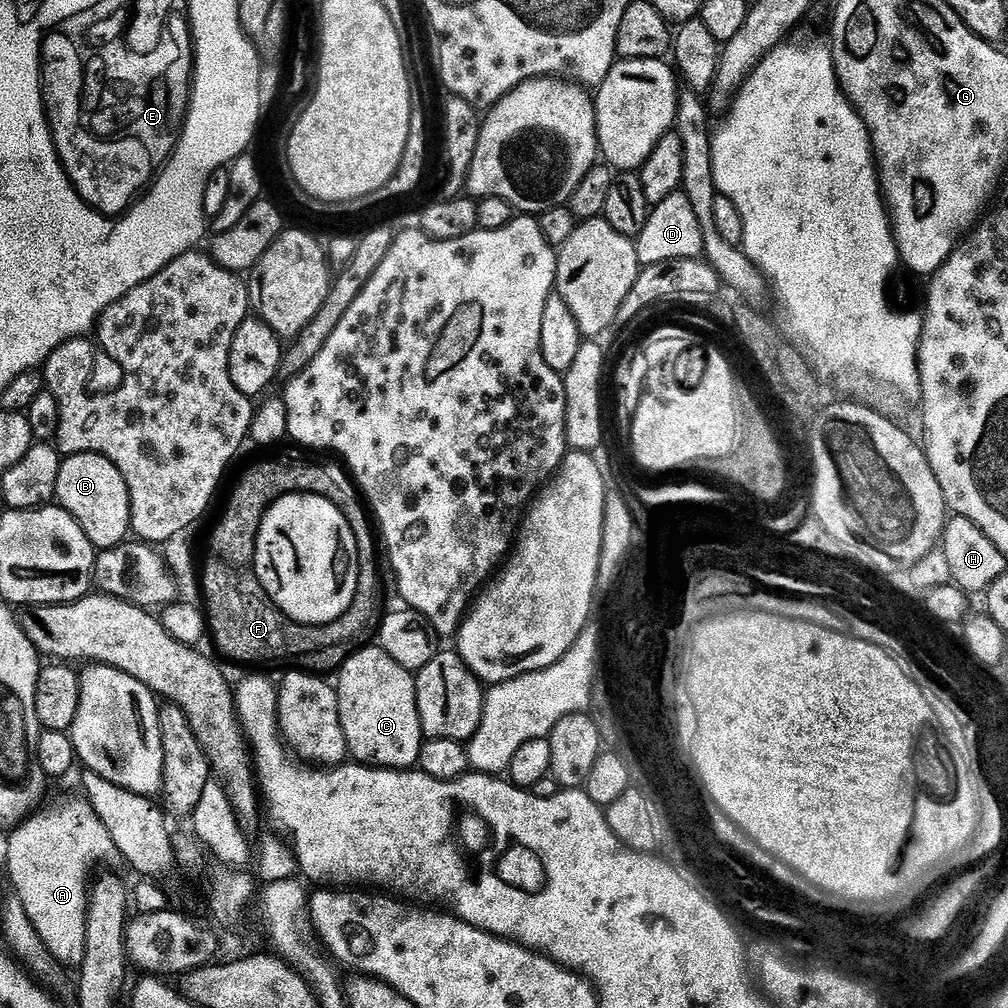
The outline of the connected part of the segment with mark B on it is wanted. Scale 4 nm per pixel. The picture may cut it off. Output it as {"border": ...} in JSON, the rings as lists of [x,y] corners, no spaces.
{"border":[[[83,452],[61,459],[55,503],[64,508],[82,526],[97,550],[114,549],[129,539],[132,526],[130,494],[122,470],[98,454]]]}

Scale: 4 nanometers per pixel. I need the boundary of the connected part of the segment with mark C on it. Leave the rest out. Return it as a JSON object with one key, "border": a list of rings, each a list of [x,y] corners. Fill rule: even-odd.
{"border":[[[364,646],[356,652],[344,665],[340,668],[340,677],[334,680],[336,697],[338,698],[338,714],[342,722],[342,730],[346,734],[346,742],[348,743],[349,757],[355,763],[365,765],[369,768],[386,768],[389,770],[408,770],[413,767],[420,759],[420,748],[424,745],[426,739],[424,735],[424,727],[420,725],[420,715],[418,714],[418,702],[416,701],[416,681],[413,673],[408,672],[402,666],[398,666],[398,662],[394,662],[394,658],[390,658],[390,654],[386,654],[384,649],[379,646]]]}

